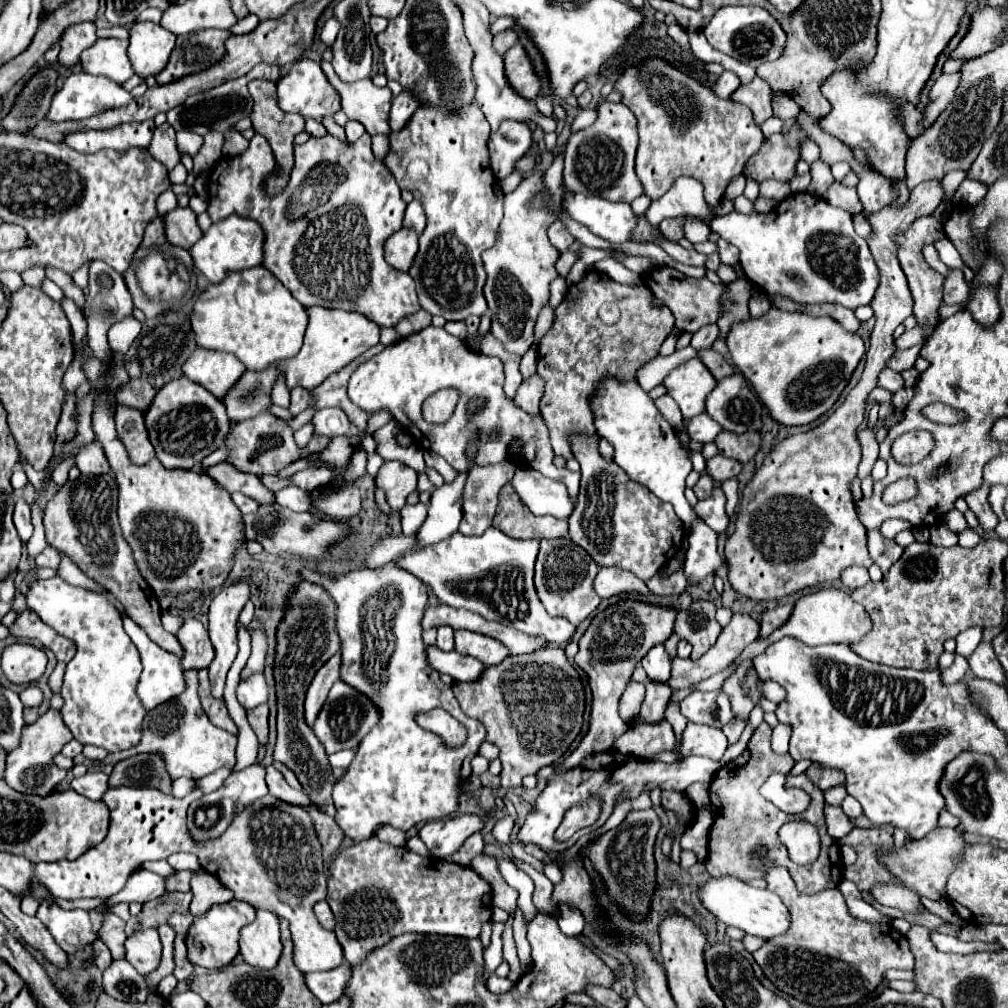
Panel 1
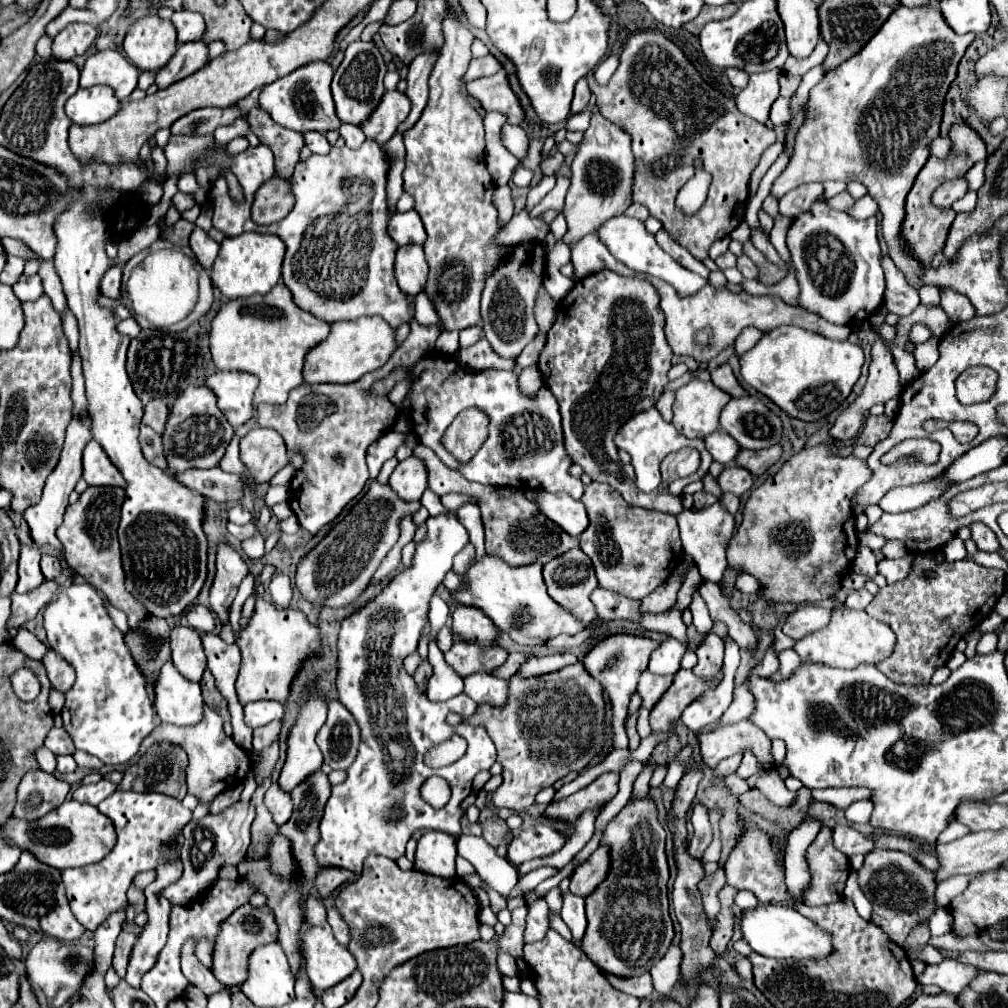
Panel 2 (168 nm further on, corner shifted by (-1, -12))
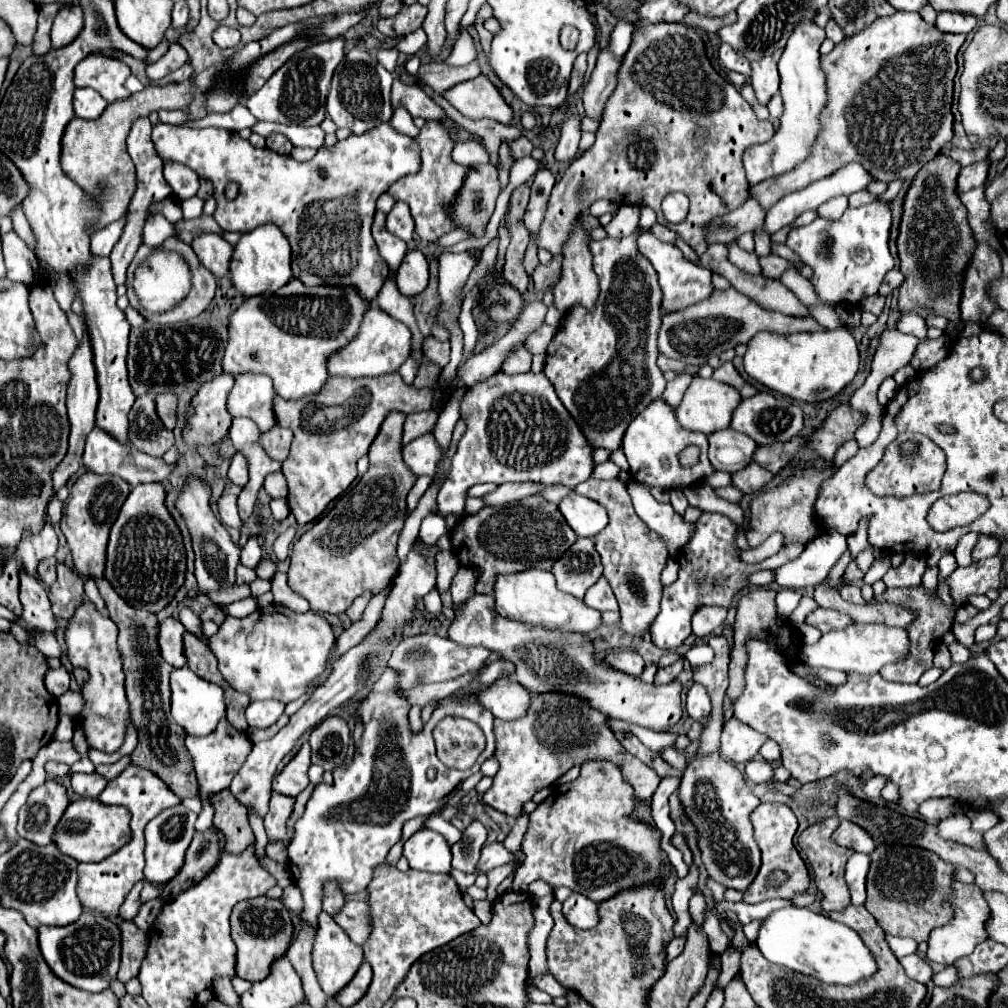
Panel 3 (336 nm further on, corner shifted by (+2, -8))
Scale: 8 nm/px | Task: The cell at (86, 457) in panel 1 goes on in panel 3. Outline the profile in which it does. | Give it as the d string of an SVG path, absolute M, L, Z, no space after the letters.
M95 428L87 436L87 444L85 444L85 452L83 452L83 466L89 472L93 472L93 474L121 476L131 486L137 486L139 482L161 482L161 480L167 480L177 464L167 464L163 458L153 458L153 456L147 456L147 454L141 454L131 444L123 446L113 436L107 436L107 432Z

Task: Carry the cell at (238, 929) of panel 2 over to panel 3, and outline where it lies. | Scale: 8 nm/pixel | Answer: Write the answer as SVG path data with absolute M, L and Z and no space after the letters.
M259 896L259 898L239 902L231 912L231 938L237 946L235 976L247 982L259 982L267 978L271 958L283 956L287 952L291 934L293 934L293 922L289 910L283 906L281 900Z

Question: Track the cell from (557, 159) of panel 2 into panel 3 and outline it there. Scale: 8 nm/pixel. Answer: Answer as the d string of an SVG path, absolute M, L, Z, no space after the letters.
M567 118L567 122L563 124L561 130L561 140L555 148L555 160L557 162L569 162L575 158L577 154L577 146L579 146L579 138L581 138L581 130L579 130L579 118Z

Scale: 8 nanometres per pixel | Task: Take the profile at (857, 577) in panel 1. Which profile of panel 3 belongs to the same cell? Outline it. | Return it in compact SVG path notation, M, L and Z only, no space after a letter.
M845 584L841 588L841 596L843 596L843 600L853 602L853 604L865 604L865 600L861 596L861 588L857 584Z

